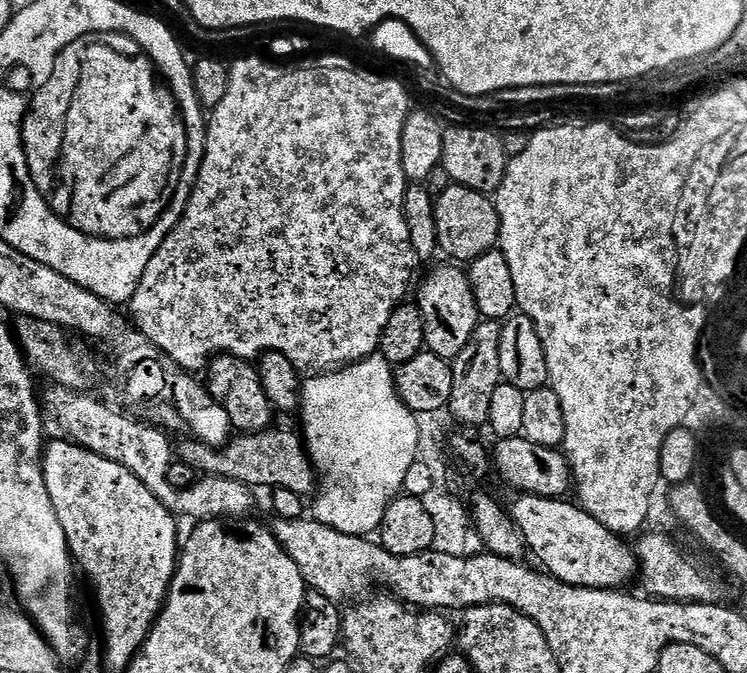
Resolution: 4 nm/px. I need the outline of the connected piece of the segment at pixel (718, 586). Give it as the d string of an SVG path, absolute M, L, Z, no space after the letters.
M662 534L646 535L639 548L640 576L649 595L663 601L725 603L731 594L731 588L718 577L713 576L700 566L692 557L684 557L675 542Z

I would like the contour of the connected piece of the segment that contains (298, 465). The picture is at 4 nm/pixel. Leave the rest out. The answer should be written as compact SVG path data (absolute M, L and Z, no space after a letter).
M274 431L240 434L223 447L208 447L203 442L193 442L182 454L182 460L208 476L234 479L247 484L253 490L285 488L303 498L311 497L312 487L316 484L317 469L310 459L305 441L297 433L296 437L292 432Z

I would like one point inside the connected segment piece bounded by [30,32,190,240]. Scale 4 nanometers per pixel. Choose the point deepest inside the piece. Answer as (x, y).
(118, 104)

